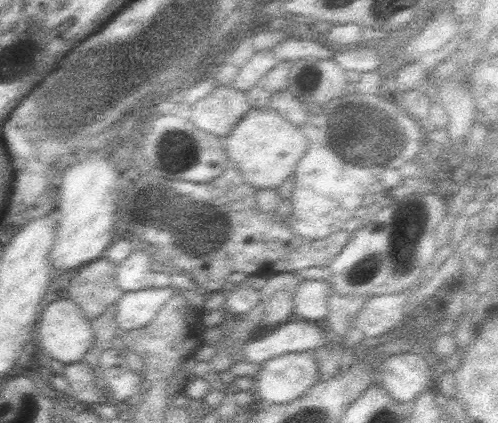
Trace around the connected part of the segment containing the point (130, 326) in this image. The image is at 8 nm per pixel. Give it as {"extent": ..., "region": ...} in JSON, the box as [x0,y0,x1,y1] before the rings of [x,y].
{"extent":[117,287,171,331],"region":[[[171,287],[167,289],[143,289],[127,293],[117,305],[117,323],[125,331],[147,327],[171,297]]]}

